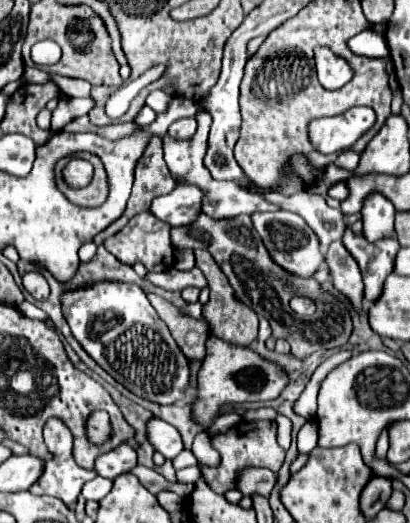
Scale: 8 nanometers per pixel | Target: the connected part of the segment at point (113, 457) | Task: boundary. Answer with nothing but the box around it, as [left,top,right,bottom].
[96,444,136,480]

